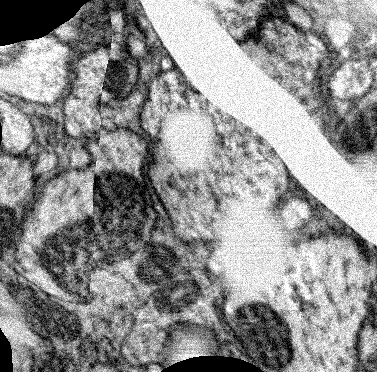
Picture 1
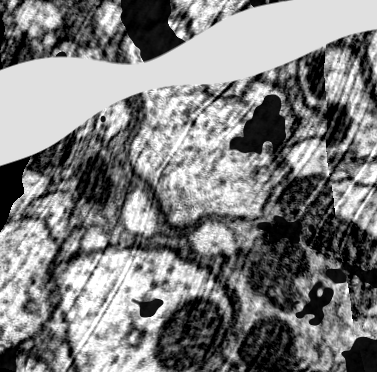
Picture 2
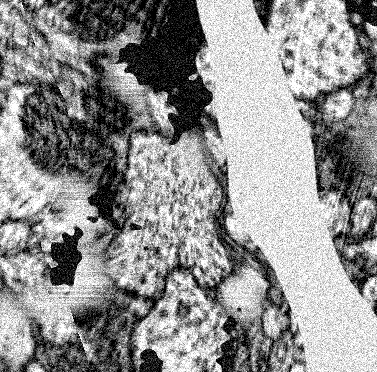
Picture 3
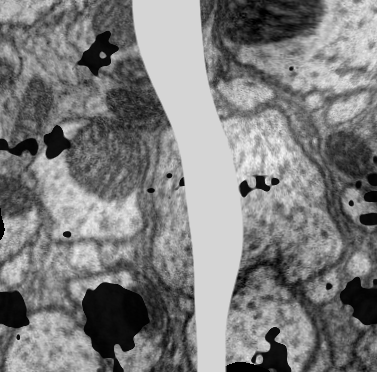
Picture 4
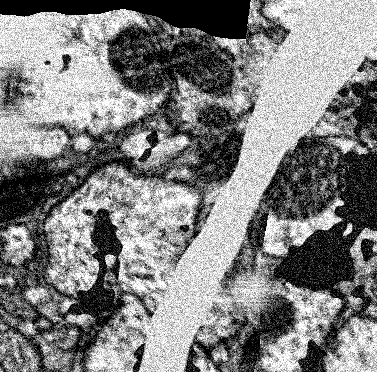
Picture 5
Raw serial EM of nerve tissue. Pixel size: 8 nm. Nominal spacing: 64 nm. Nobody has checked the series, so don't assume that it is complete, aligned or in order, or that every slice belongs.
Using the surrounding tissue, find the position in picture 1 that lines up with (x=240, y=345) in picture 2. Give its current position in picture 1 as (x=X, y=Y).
(x=223, y=342)

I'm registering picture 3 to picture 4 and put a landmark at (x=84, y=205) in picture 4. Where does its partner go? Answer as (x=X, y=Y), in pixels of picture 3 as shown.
(x=34, y=186)

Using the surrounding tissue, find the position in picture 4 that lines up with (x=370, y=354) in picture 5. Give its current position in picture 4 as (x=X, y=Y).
(x=43, y=343)

